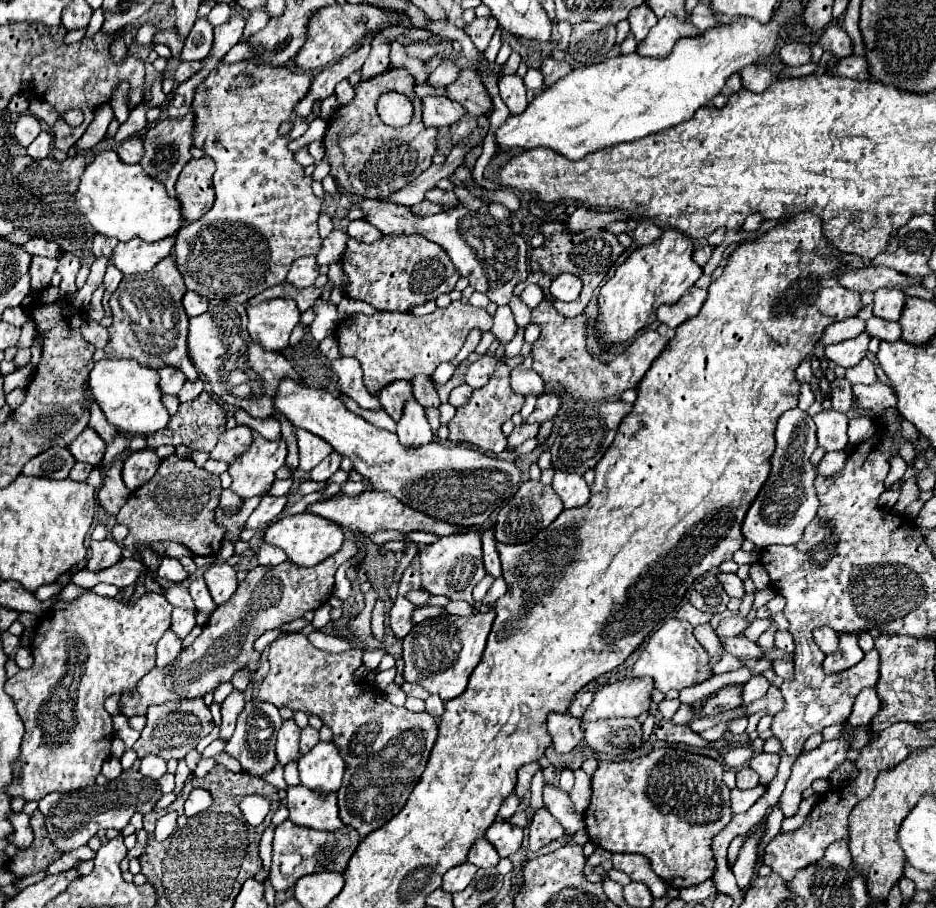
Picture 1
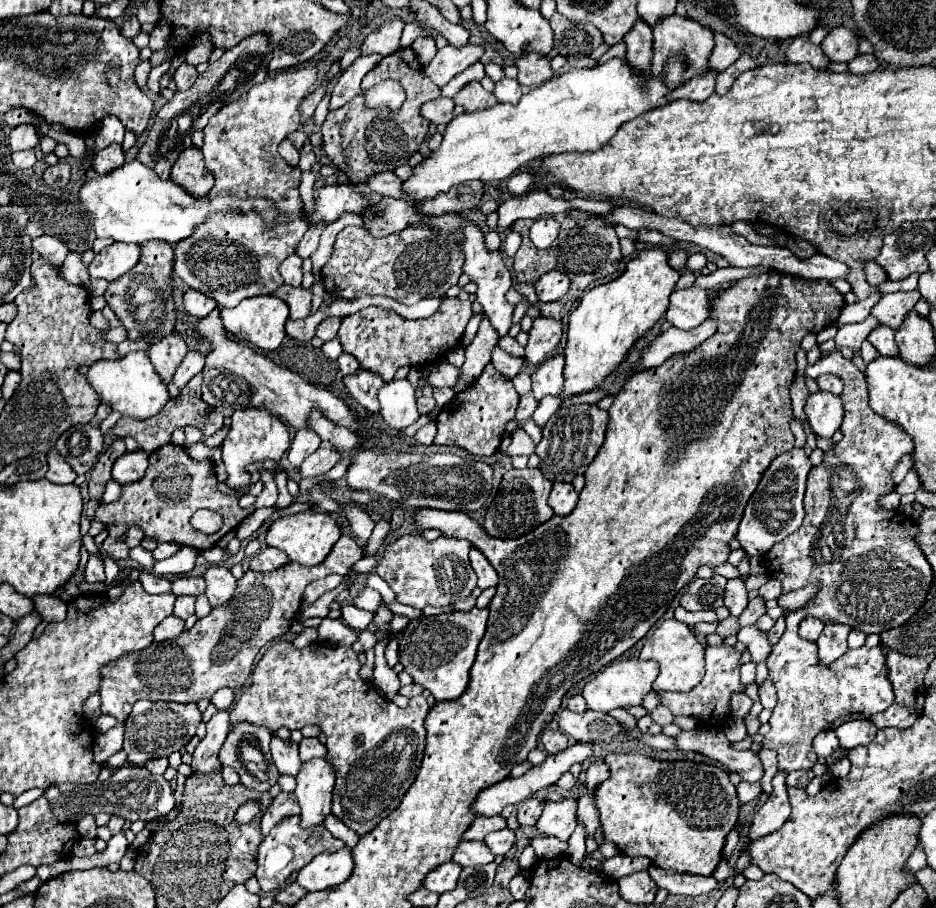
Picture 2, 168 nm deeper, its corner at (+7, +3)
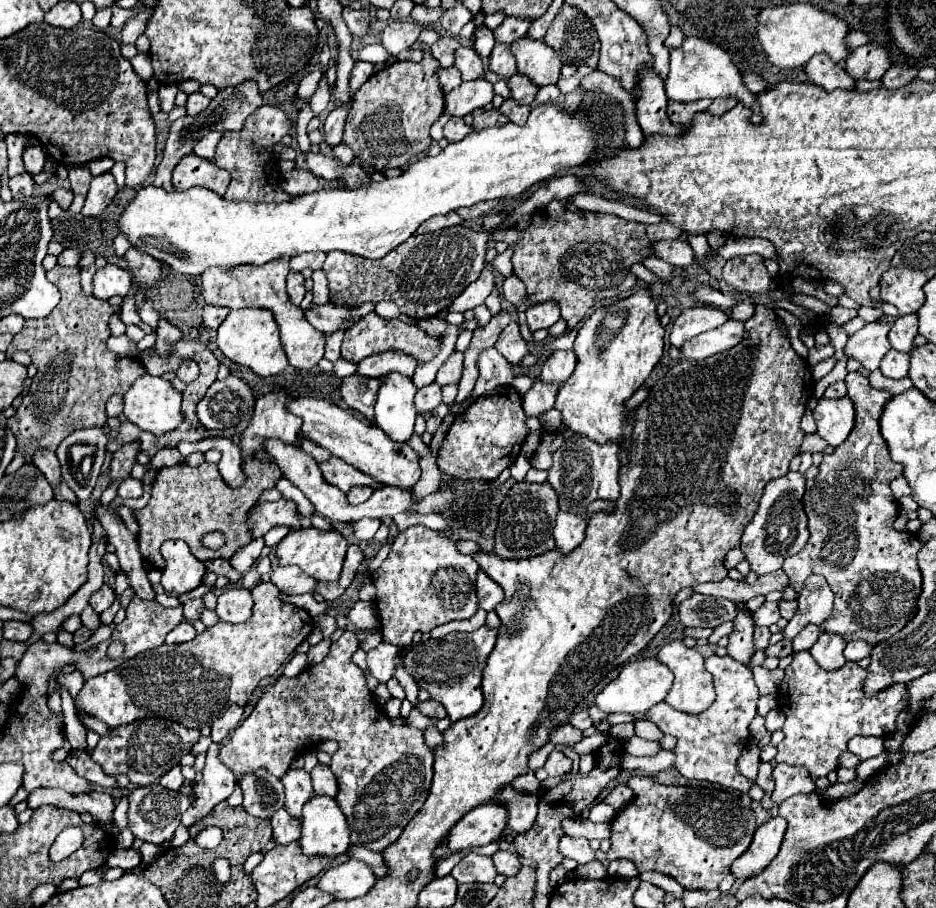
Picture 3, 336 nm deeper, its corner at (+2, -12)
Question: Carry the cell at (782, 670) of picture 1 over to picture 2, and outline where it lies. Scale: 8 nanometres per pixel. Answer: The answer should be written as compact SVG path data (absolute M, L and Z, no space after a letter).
M746 626L740 628L738 632L738 640L750 650L752 660L758 664L762 660L766 660L770 656L770 642L766 638L766 632L758 630L756 626Z

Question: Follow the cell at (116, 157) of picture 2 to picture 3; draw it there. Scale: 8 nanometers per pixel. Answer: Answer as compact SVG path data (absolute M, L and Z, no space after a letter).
M111 171L103 173L103 175L97 175L93 181L91 181L91 189L89 189L89 195L85 199L85 207L83 207L83 215L101 215L105 211L105 207L111 203L111 199L115 197L117 193L117 183L115 183L115 177Z

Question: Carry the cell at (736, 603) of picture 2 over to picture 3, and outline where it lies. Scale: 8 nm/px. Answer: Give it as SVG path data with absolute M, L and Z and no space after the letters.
M737 611L737 617L735 617L735 629L733 633L729 635L729 645L727 645L727 651L733 659L741 661L741 663L749 663L751 655L755 653L753 651L753 629L755 629L755 621L753 621L753 615L747 613L747 611Z

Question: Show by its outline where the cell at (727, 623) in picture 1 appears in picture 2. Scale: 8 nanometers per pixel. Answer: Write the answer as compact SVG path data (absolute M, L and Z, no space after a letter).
M756 596L754 600L750 600L748 608L742 612L742 616L738 618L738 622L740 622L740 626L750 626L750 624L756 624L756 620L762 614L766 614L766 600L760 598L760 596Z

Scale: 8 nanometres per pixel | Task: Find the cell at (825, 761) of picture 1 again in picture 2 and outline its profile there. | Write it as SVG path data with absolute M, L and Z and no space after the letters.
M778 772L778 776L774 776L774 792L752 818L748 840L758 840L766 834L776 832L778 828L782 828L788 816L790 816L790 802L786 794L786 772Z

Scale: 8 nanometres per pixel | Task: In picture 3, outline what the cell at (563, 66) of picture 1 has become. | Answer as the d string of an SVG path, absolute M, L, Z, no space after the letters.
M515 73L509 77L509 87L511 87L511 97L523 105L531 105L535 101L535 95L539 91L539 87L527 79L527 75L523 73Z

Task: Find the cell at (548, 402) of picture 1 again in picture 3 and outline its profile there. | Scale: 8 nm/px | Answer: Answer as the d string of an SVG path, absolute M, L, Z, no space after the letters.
M569 349L569 351L555 351L543 365L541 369L541 375L539 375L539 381L541 383L553 383L557 387L561 387L573 373L575 369L575 363L577 363L577 357L575 353Z

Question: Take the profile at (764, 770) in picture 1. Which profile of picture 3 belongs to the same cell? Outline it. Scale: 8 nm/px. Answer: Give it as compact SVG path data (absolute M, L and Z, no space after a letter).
M777 763L773 769L773 781L775 791L771 795L773 803L783 803L785 799L797 795L797 793L811 793L815 791L815 781L803 771L801 767L791 767L787 763Z

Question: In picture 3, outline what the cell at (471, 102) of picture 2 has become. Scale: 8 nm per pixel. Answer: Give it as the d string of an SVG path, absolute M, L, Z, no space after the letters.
M475 109L473 111L473 129L485 129L485 127L497 127L501 123L501 113L499 111L485 111L485 109Z

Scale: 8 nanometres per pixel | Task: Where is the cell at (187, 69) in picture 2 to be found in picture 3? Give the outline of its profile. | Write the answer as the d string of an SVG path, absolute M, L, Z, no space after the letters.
M201 91L191 93L187 99L187 115L197 115L199 111L203 111L209 105L209 97L205 97Z

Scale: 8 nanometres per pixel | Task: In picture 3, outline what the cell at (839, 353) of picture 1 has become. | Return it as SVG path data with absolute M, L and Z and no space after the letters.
M867 323L861 331L849 337L845 355L851 359L857 359L865 369L875 371L879 367L879 361L891 349L887 333L889 333L889 325Z

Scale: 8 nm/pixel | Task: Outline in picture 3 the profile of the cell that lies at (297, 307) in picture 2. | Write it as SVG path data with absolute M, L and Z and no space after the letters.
M327 303L327 305L305 309L305 317L317 331L325 331L331 335L333 331L339 329L341 319L361 319L371 311L375 311L373 303L365 303L365 307L339 307Z

